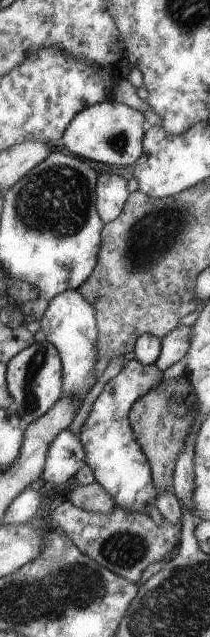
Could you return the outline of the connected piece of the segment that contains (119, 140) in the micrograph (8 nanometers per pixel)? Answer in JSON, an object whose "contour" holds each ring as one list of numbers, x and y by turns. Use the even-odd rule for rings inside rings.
{"contour":[[115,100,103,102,85,107,71,123,68,124,60,143,75,156,83,160,93,160,109,166,133,166,139,159,141,152,141,140,144,140,143,124,145,118,141,111,137,111,127,105,117,103]]}

